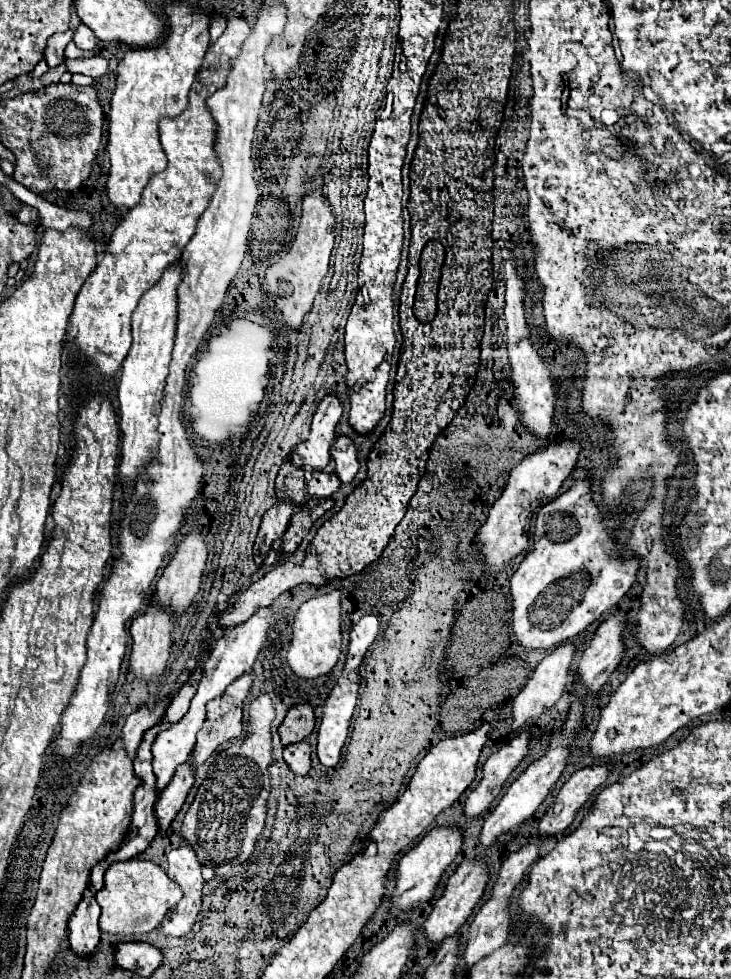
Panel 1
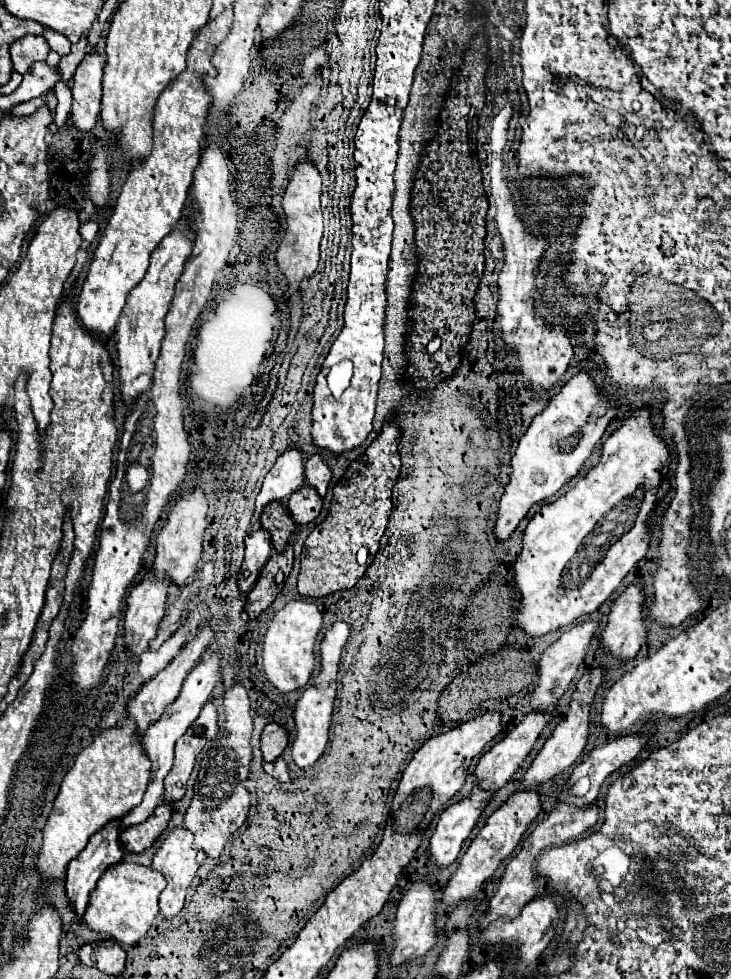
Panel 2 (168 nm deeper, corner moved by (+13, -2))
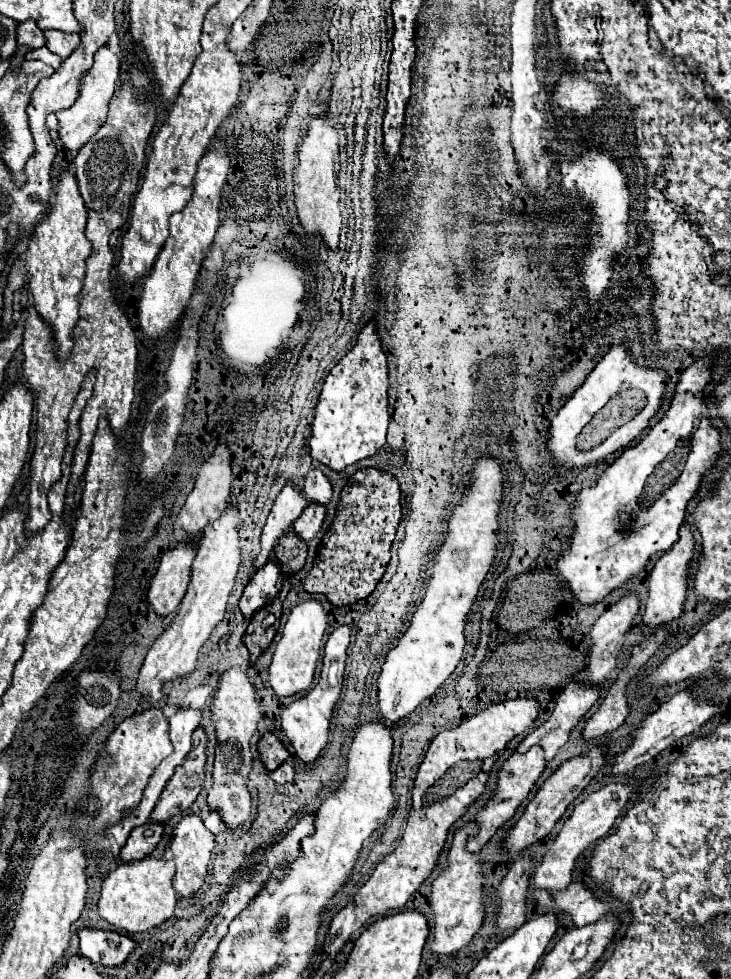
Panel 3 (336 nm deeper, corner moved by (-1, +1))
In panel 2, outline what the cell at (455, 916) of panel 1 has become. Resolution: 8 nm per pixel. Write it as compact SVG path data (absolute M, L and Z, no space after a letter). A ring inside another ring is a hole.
M522 790L516 792L508 798L506 804L502 804L486 822L486 826L478 832L478 836L472 840L470 848L466 850L466 854L460 860L458 870L454 872L454 876L450 878L448 886L444 888L444 900L442 904L446 906L456 906L458 902L462 902L464 898L476 896L482 888L482 884L496 872L496 868L516 850L516 846L520 844L520 840L524 838L528 826L532 820L536 820L536 816L540 814L542 806L540 806L540 794L536 790Z

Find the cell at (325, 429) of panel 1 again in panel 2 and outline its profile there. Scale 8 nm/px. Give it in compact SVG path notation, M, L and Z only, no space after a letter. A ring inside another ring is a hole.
M290 448L276 460L272 470L266 474L262 490L256 498L252 526L260 522L260 514L270 502L286 504L288 496L300 490L302 486L304 486L304 458L296 448Z

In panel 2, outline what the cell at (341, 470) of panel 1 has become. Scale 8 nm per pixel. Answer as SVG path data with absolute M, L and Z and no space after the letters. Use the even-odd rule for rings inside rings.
M314 454L314 456L310 456L306 460L306 464L304 464L304 478L306 478L306 484L312 486L324 498L326 488L328 488L328 482L332 478L332 472L322 462L322 456L320 454Z

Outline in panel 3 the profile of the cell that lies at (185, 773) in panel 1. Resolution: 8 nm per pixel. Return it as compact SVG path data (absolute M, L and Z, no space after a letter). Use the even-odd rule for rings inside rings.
M144 823L140 827L136 827L132 831L132 835L128 837L126 845L122 847L122 861L134 861L134 859L144 859L146 855L150 855L160 837L164 833L164 823Z

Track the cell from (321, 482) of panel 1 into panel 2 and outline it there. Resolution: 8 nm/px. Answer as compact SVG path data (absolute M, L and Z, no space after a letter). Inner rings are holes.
M304 484L298 492L290 496L286 508L296 526L306 526L314 518L318 518L320 508L322 508L322 498L314 492L314 488Z

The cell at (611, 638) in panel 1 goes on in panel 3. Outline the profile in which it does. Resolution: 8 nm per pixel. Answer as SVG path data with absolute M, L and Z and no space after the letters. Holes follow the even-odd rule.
M682 525L678 543L656 561L656 565L648 577L648 601L646 601L646 609L644 609L644 619L646 619L644 623L648 629L658 629L682 613L682 605L686 599L688 563L690 563L692 555L694 555L694 539L692 539L690 529L686 525Z

